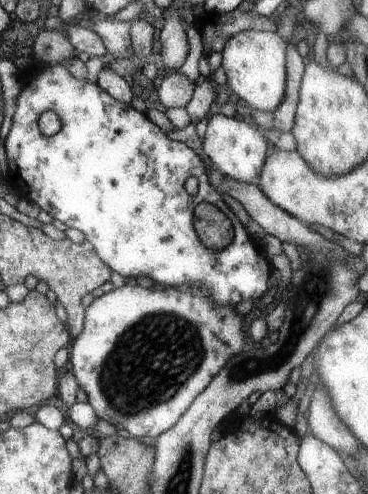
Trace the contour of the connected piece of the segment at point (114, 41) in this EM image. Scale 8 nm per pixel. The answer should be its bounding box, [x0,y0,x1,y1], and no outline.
[92,19,133,59]

